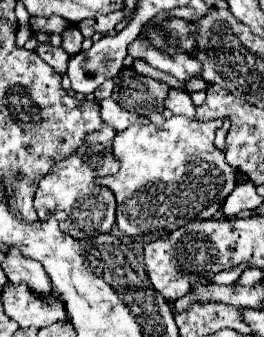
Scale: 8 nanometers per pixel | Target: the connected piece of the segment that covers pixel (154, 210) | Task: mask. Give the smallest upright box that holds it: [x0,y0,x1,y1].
[101,116,237,236]

